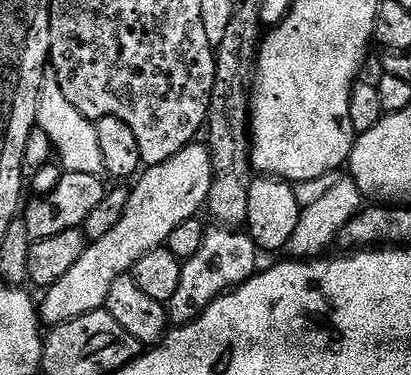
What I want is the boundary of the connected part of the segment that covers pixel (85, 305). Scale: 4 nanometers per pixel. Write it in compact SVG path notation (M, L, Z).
M198 144L185 145L176 155L172 155L172 159L149 166L133 182L135 185L130 189L124 215L120 215L116 227L112 227L104 239L89 242L79 261L43 292L46 293L42 301L40 297L40 321L43 326L66 325L85 313L99 312L105 306L108 291L112 291L112 283L116 283L118 277L127 276L140 255L163 248L168 235L172 235L180 223L203 212L215 173L209 148Z

